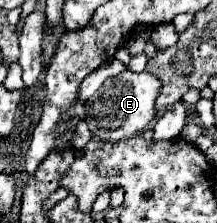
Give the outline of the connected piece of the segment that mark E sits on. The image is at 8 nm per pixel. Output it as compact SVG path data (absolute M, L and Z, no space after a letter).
M125 70L113 78L107 78L103 86L85 102L87 106L87 124L93 134L93 138L103 142L119 142L125 138L131 138L135 134L143 134L151 124L151 120L157 116L155 100L159 96L161 82L149 74L149 72L131 72Z

